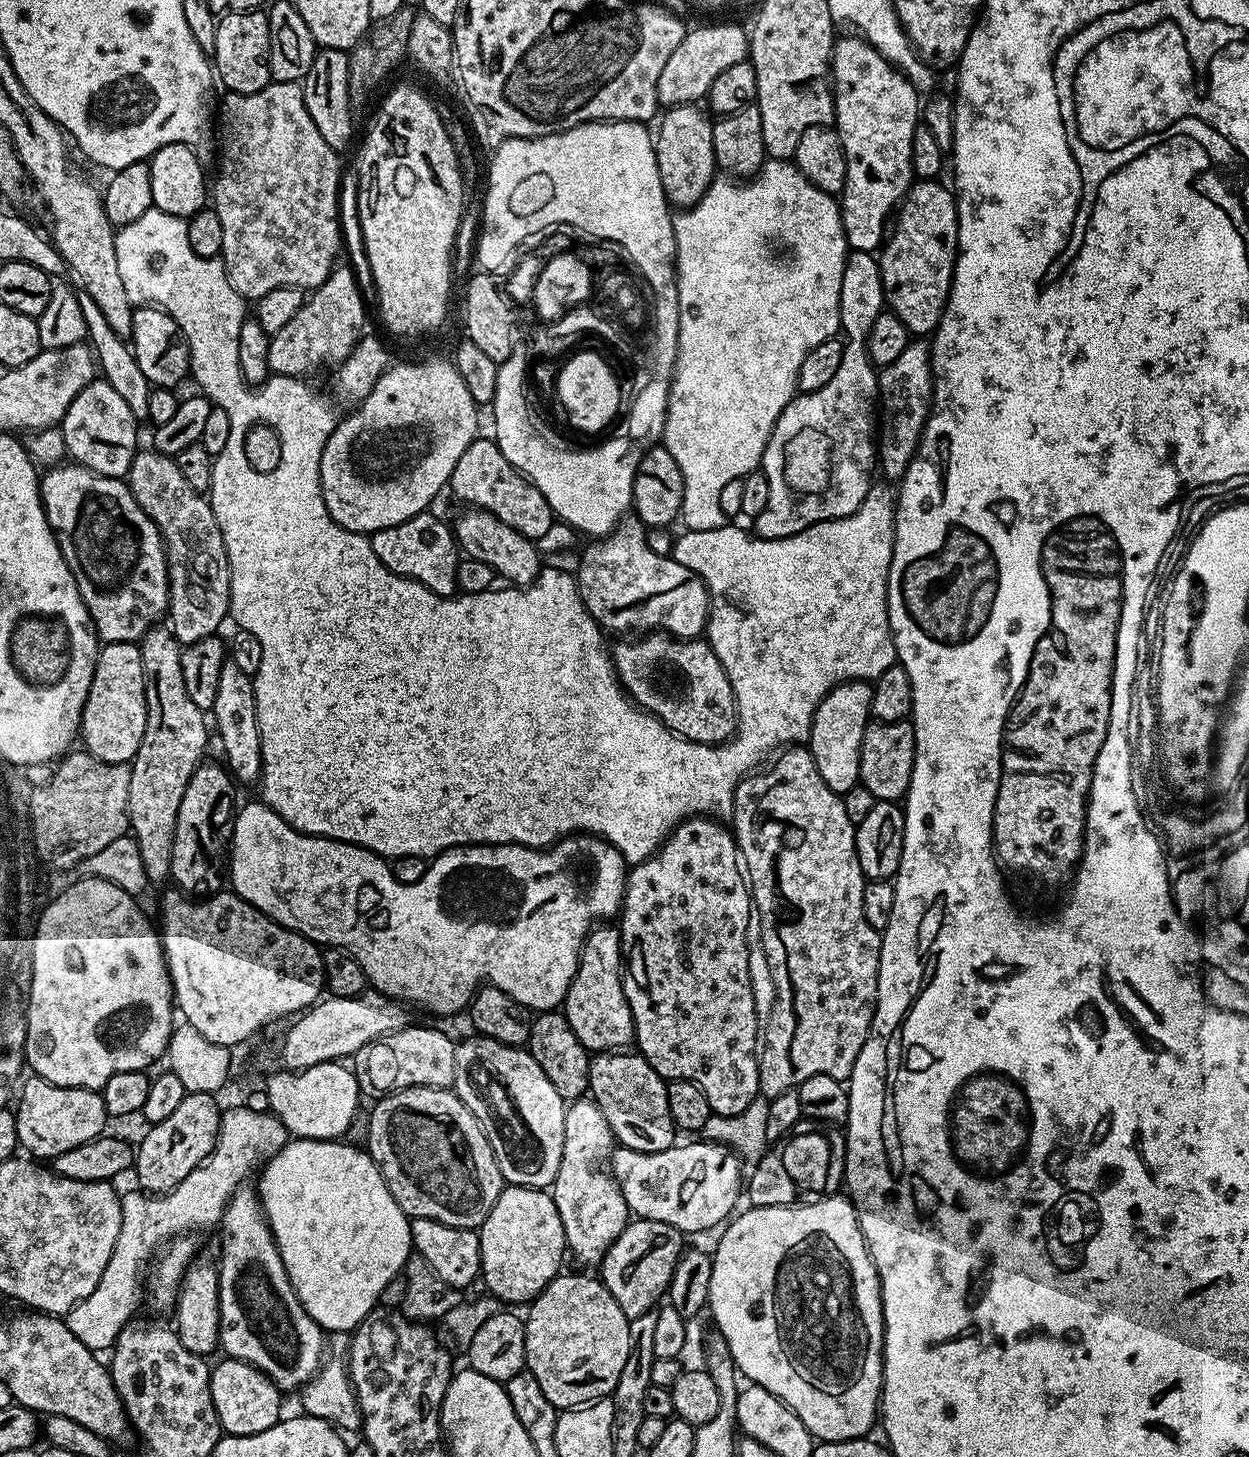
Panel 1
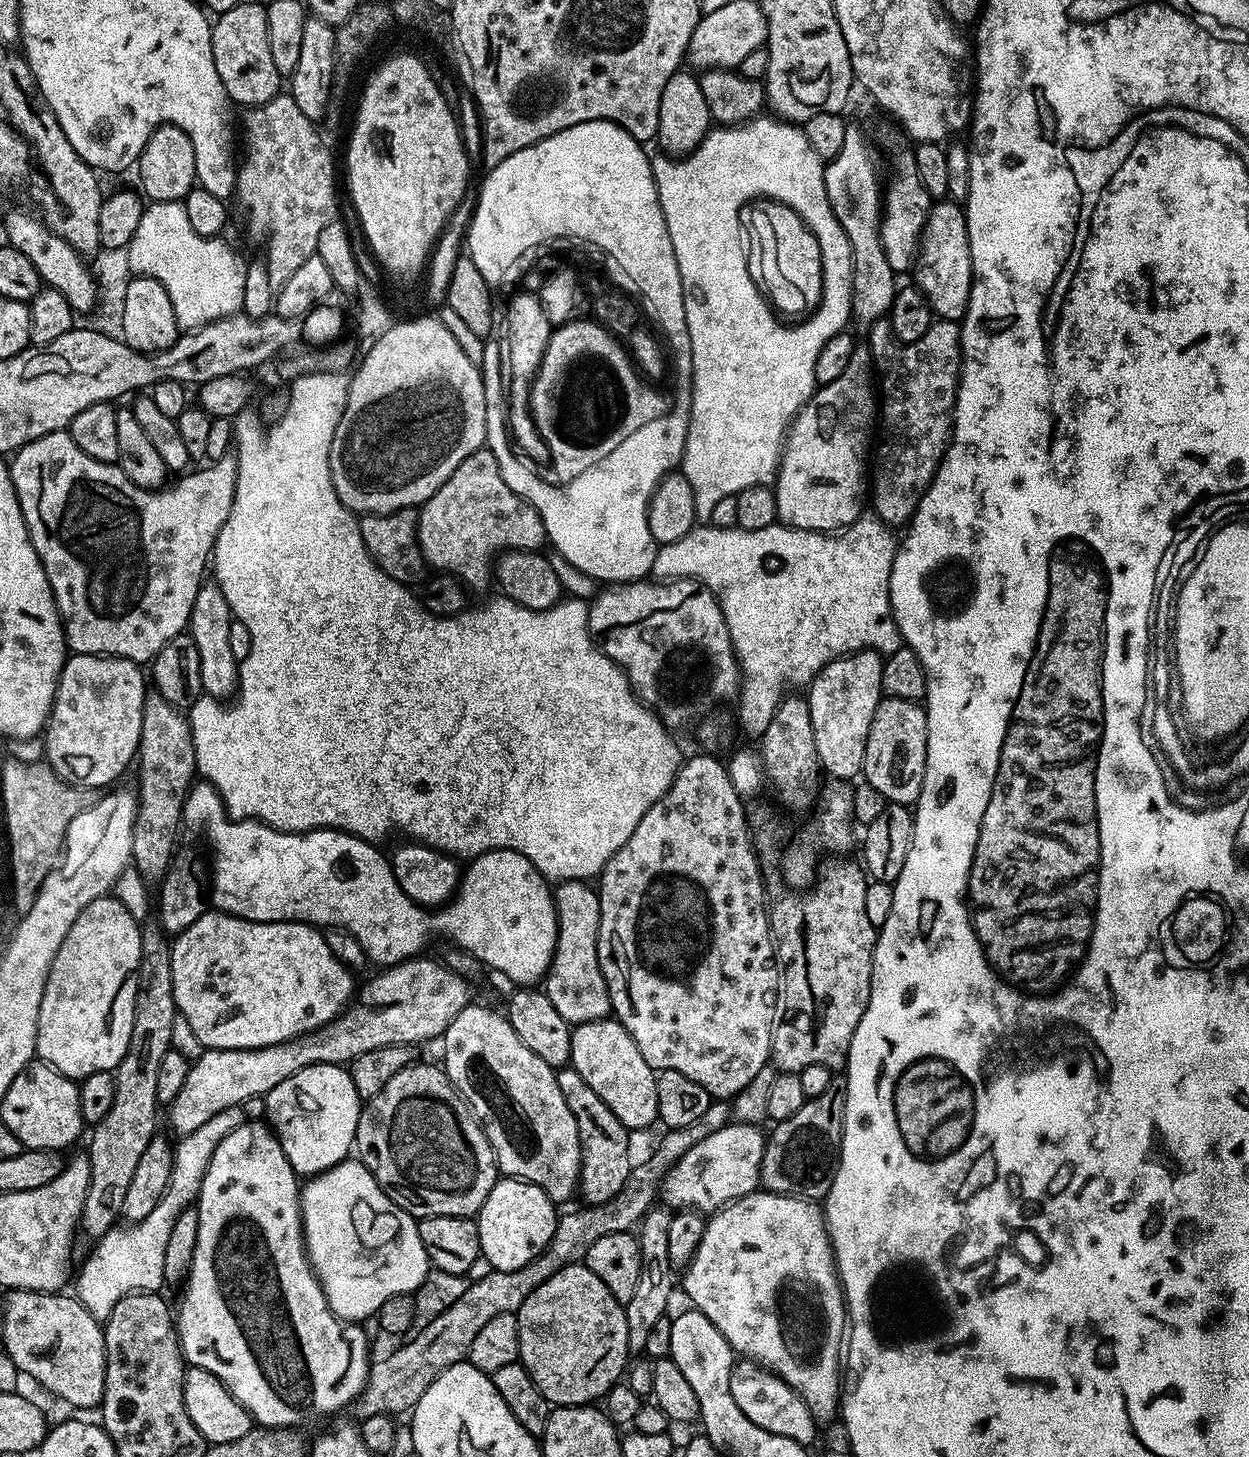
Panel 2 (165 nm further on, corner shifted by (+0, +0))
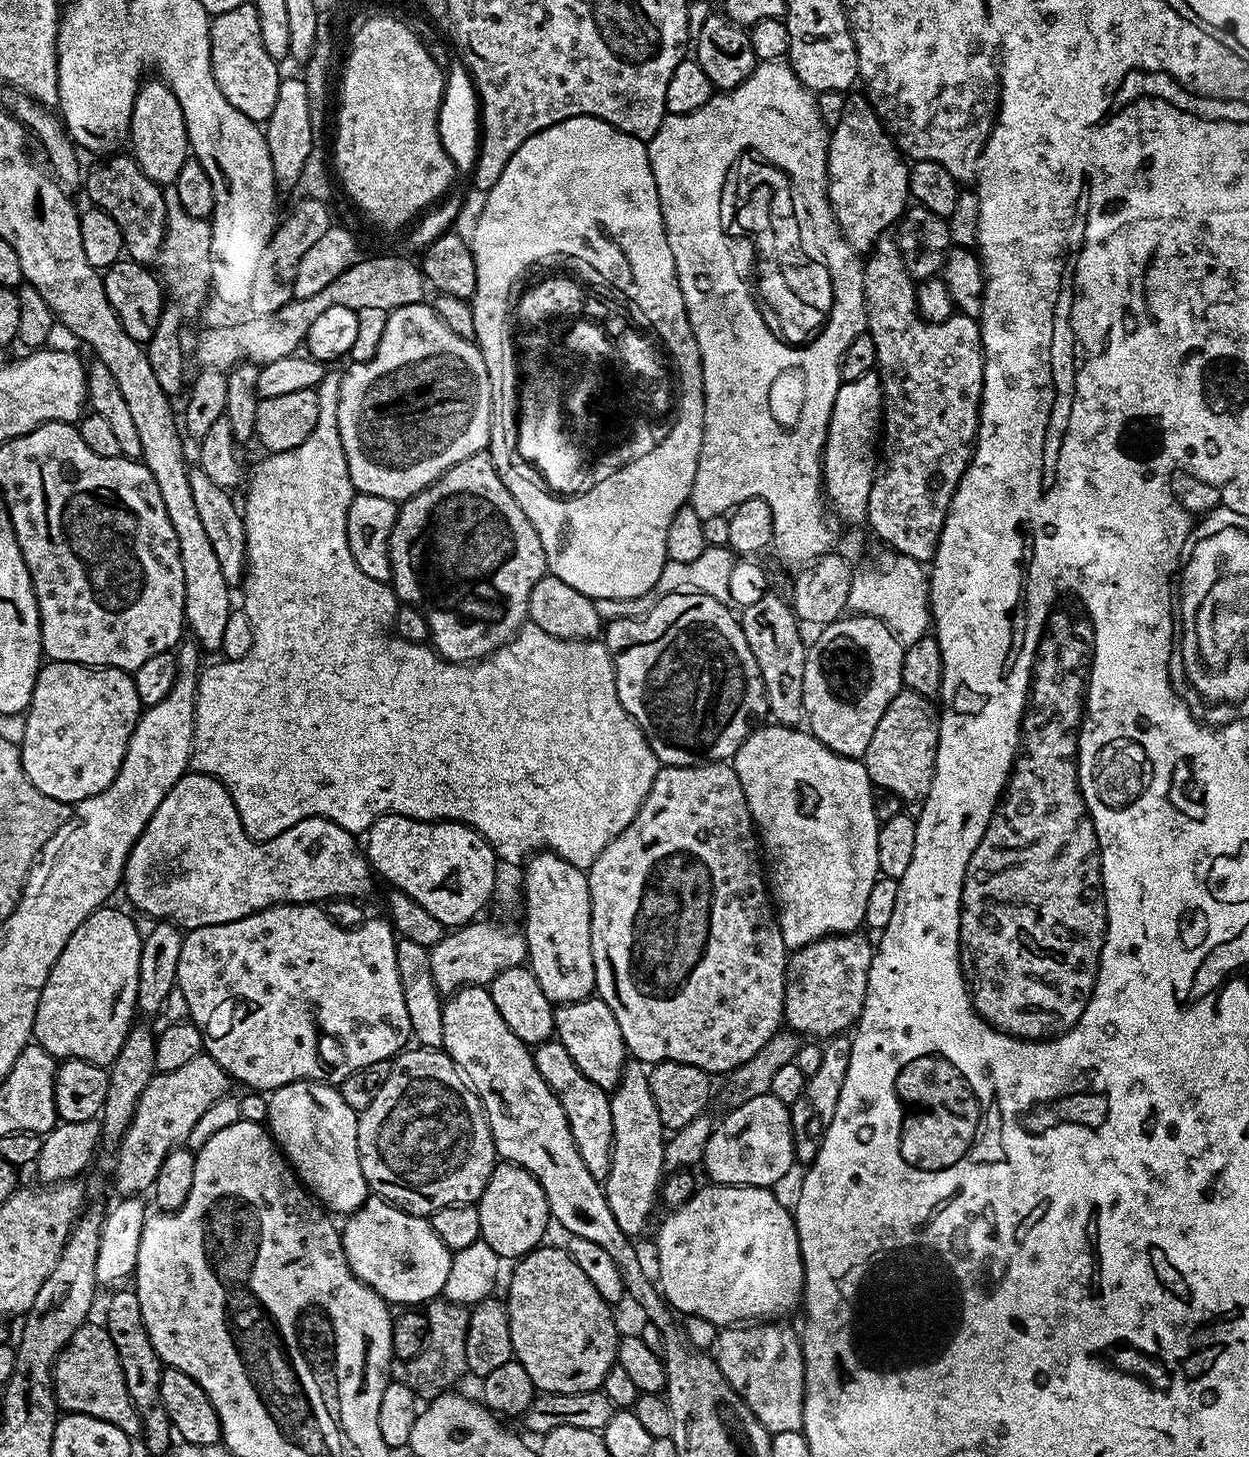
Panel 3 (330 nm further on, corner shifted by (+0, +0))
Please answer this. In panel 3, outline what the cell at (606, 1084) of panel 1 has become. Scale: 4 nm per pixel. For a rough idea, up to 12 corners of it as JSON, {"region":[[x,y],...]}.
{"region":[[593,994],[559,1005],[555,1039],[599,1088],[618,1087],[630,1053]]}

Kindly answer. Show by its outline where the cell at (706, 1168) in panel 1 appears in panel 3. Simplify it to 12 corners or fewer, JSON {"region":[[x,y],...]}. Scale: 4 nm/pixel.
{"region":[[771,1094],[713,1127],[713,1184],[772,1188],[797,1163],[789,1105]]}

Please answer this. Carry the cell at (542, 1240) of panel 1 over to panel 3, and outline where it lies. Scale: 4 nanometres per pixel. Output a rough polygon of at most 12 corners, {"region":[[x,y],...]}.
{"region":[[497,1163],[478,1201],[480,1239],[528,1255],[550,1225],[542,1186]]}

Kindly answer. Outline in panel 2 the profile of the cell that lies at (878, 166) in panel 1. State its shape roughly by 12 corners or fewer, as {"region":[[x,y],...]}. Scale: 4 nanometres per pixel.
{"region":[[912,152],[896,156],[884,189],[882,250],[913,271],[934,198]]}

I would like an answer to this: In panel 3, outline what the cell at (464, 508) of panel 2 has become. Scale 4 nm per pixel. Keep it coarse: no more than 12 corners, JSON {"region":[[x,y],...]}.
{"region":[[486,450],[399,505],[397,601],[443,660],[528,620],[538,530]]}

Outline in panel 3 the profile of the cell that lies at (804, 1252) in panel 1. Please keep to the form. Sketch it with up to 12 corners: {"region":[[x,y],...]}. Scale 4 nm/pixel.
{"region":[[697,1187],[656,1232],[663,1299],[717,1326],[801,1307],[772,1188]]}

